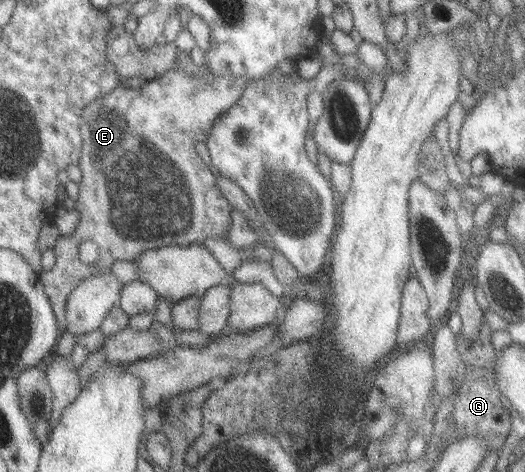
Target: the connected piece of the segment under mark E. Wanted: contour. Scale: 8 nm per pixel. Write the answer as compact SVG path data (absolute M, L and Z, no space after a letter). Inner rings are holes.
M177 51L174 61L174 66L171 66L163 75L160 75L155 80L144 80L144 83L136 88L128 88L122 85L118 85L115 89L112 89L109 93L106 93L101 97L101 103L99 98L97 101L93 101L91 105L85 105L85 109L81 111L81 125L79 125L79 133L81 137L81 149L78 155L78 163L76 164L81 172L81 181L78 184L77 199L74 201L74 210L78 213L78 222L76 228L69 235L60 235L52 247L54 253L54 265L51 266L49 271L41 271L38 274L39 281L41 282L43 291L48 297L51 304L52 312L56 318L57 331L60 336L65 329L65 302L66 297L72 292L72 289L86 277L95 273L105 273L110 271L110 267L113 262L133 262L135 261L145 250L149 248L163 248L165 246L176 245L179 247L185 247L192 243L203 243L206 239L221 239L228 241L228 227L230 224L230 207L227 200L223 197L221 190L217 187L215 177L213 173L209 171L209 167L205 165L203 160L197 156L195 152L195 143L204 141L207 137L208 131L214 123L214 119L220 114L224 114L229 107L231 107L239 96L241 95L243 86L250 81L243 75L213 75L207 71L205 67L195 66L190 60L189 55L183 52ZM153 147L159 155L165 157L165 163L159 163L159 155L153 155ZM83 241L92 241L97 245L98 253L95 261L92 264L83 264L77 258L77 247L79 243Z

